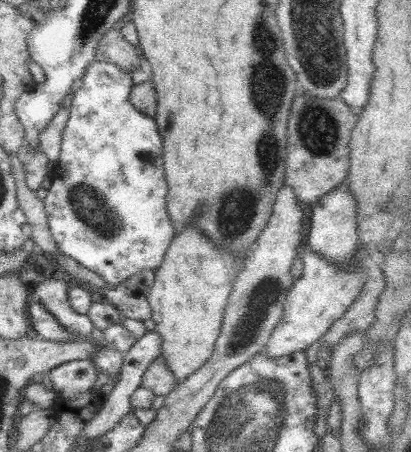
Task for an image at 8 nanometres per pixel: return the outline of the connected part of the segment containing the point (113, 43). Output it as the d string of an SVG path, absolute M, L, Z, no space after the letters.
M111 28L98 43L95 60L114 63L123 71L131 73L140 69L141 58L135 47L127 42L121 32Z

